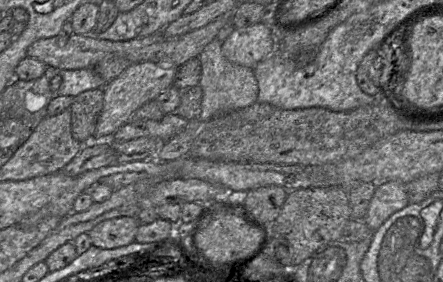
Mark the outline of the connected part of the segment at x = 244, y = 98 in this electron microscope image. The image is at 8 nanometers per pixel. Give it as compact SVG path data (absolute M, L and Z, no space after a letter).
M218 38L214 39L198 56L202 67L199 86L203 92L199 119L204 122L224 113L251 106L258 100L259 87L253 69L229 61L223 54L222 43Z

